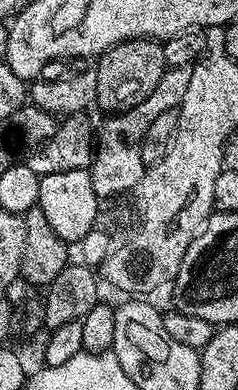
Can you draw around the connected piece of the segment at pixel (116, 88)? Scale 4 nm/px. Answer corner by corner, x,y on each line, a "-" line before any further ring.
128,39
122,43
117,43
111,49
107,49
101,55
96,56
95,63
97,63
95,64
96,106
102,107
105,113
135,109
135,105
139,105
139,101
144,101
155,90
155,85
159,85
159,81
167,69
161,43
156,39

